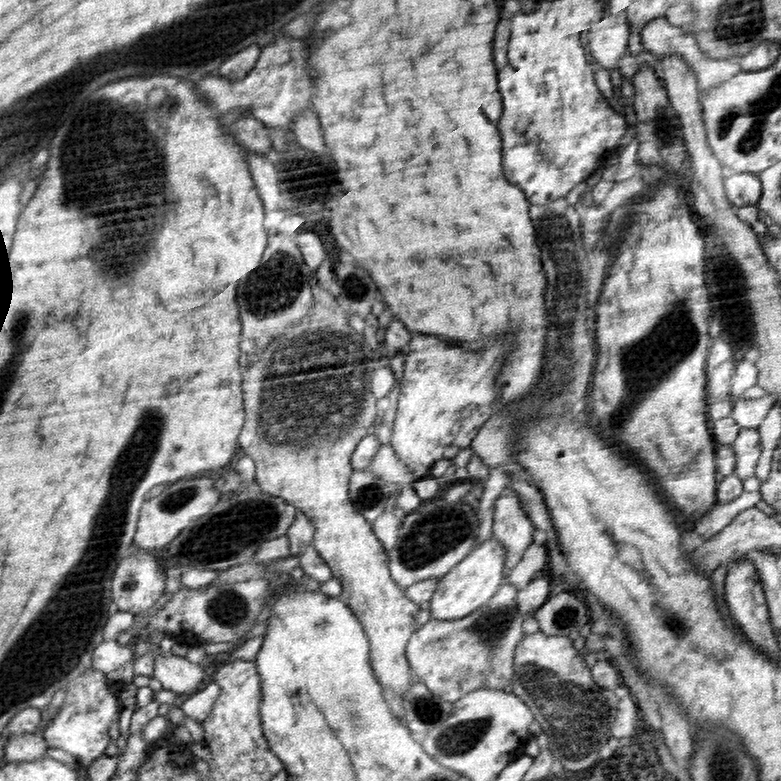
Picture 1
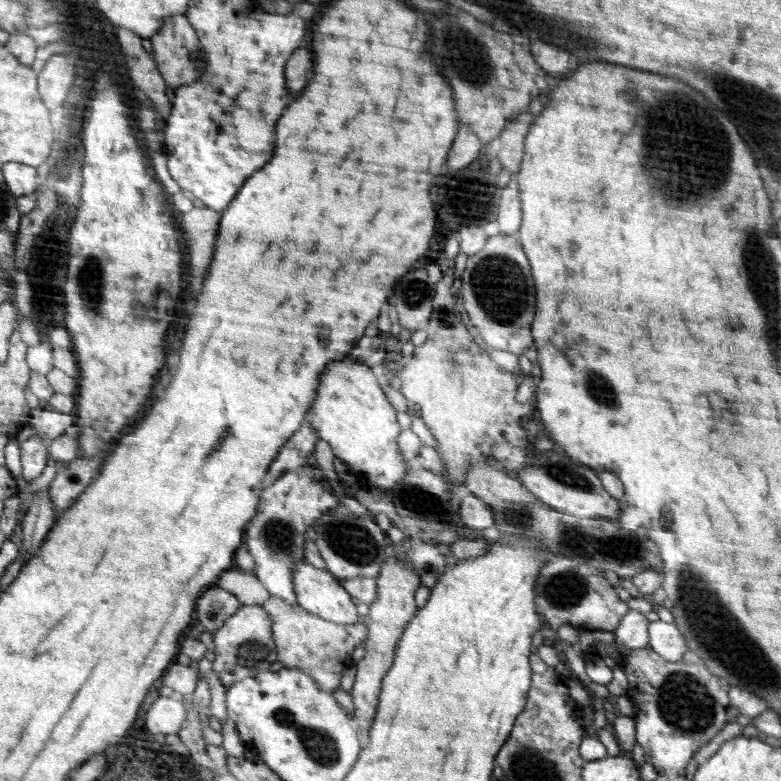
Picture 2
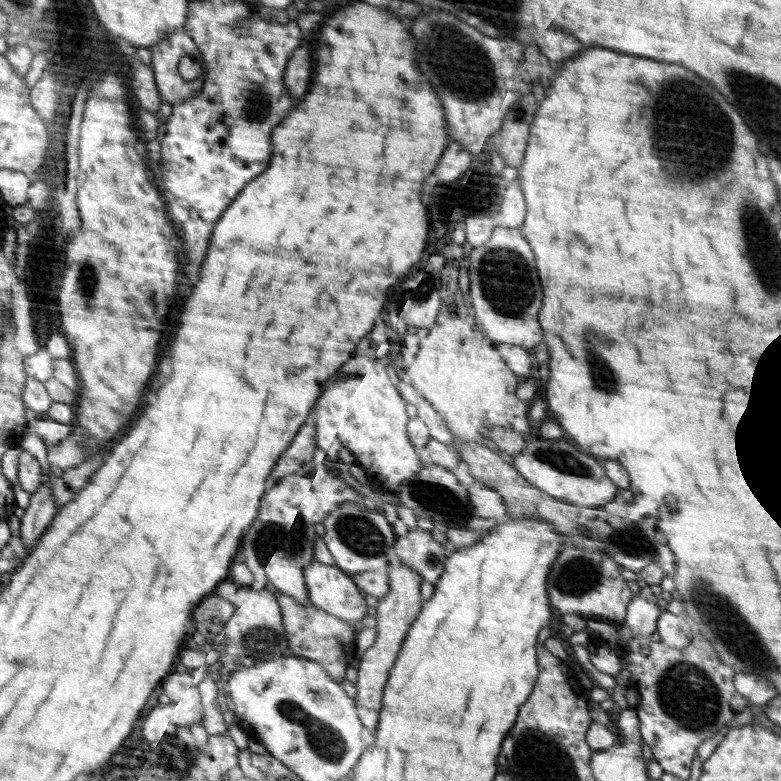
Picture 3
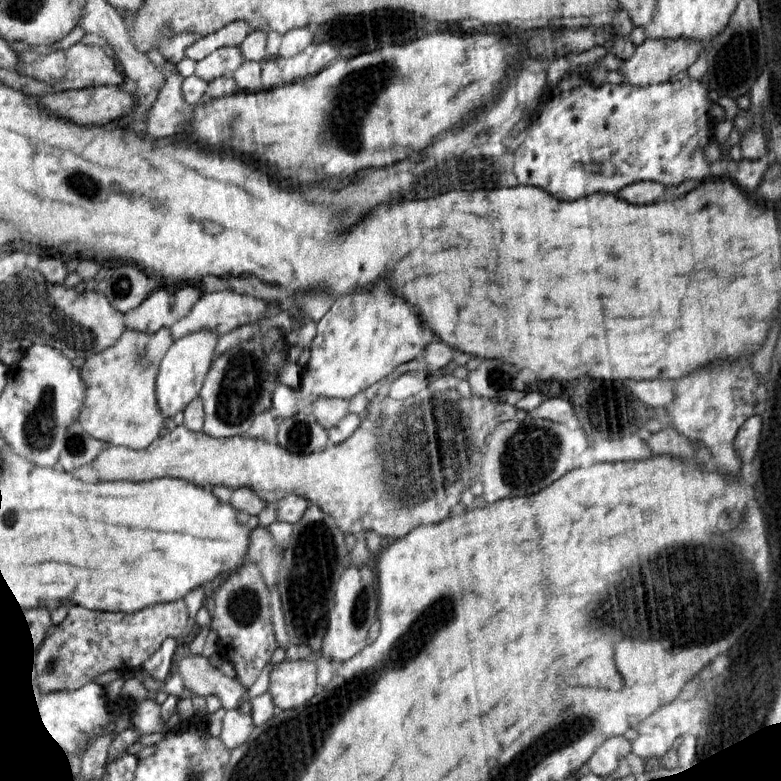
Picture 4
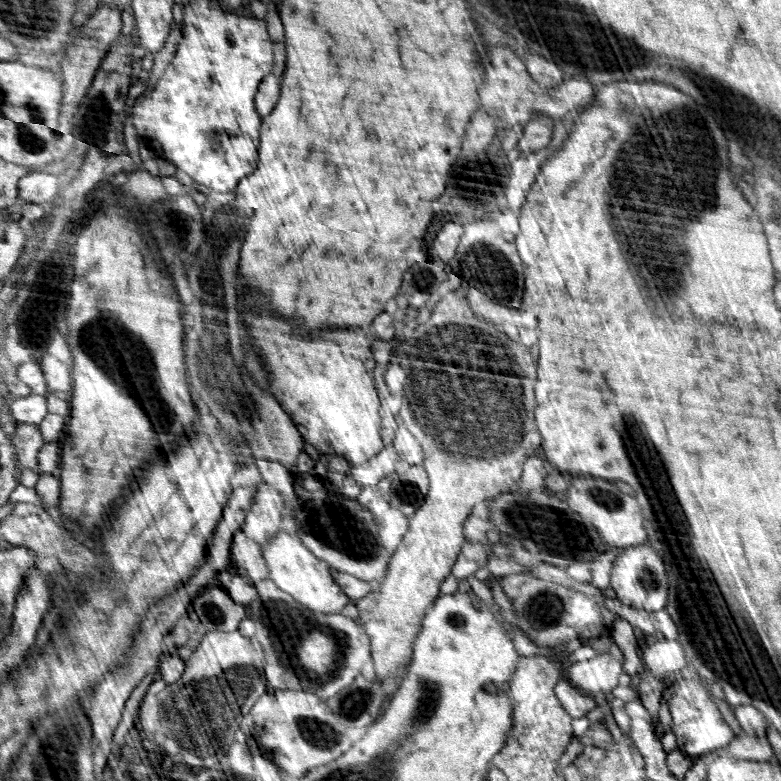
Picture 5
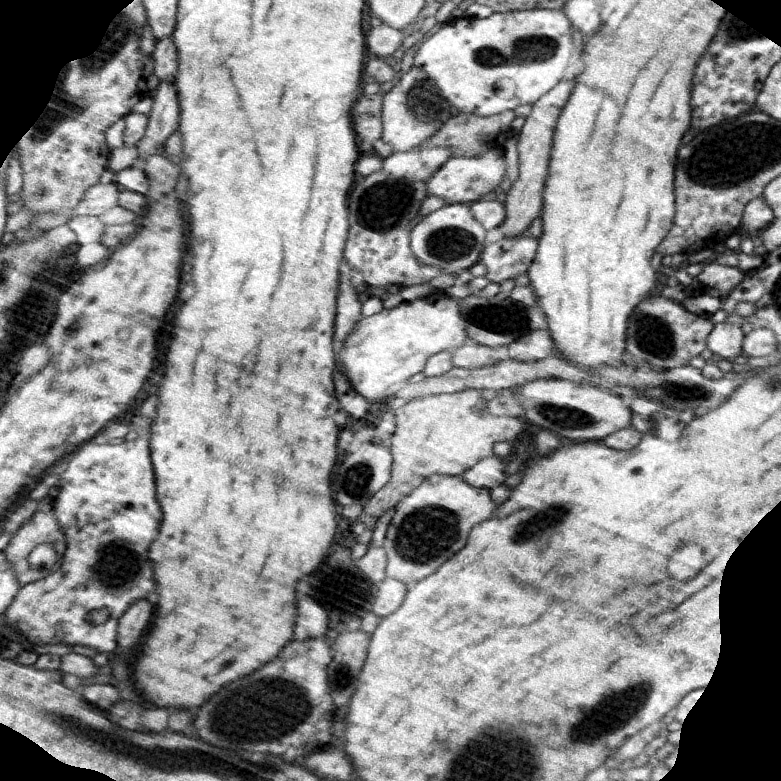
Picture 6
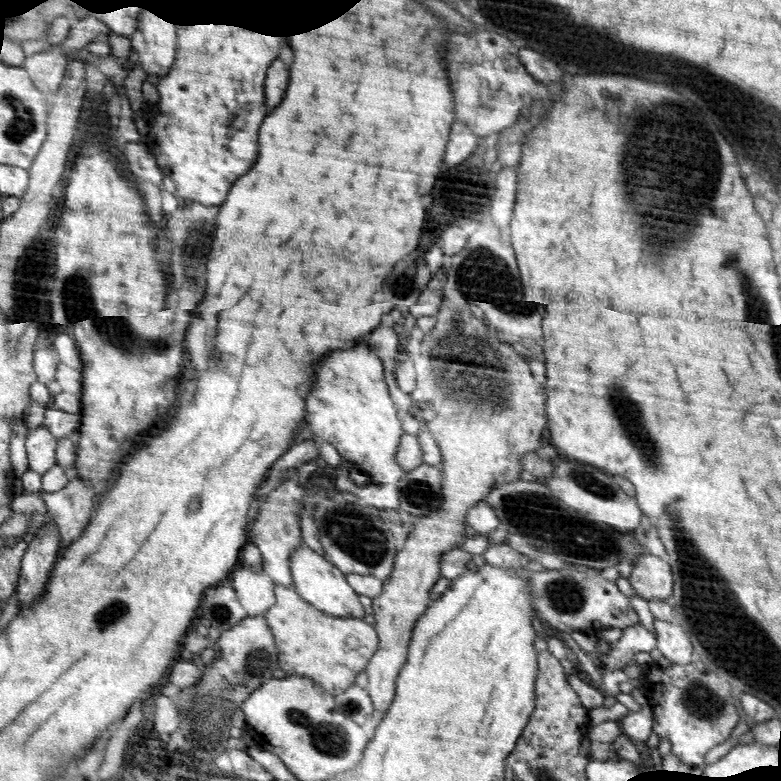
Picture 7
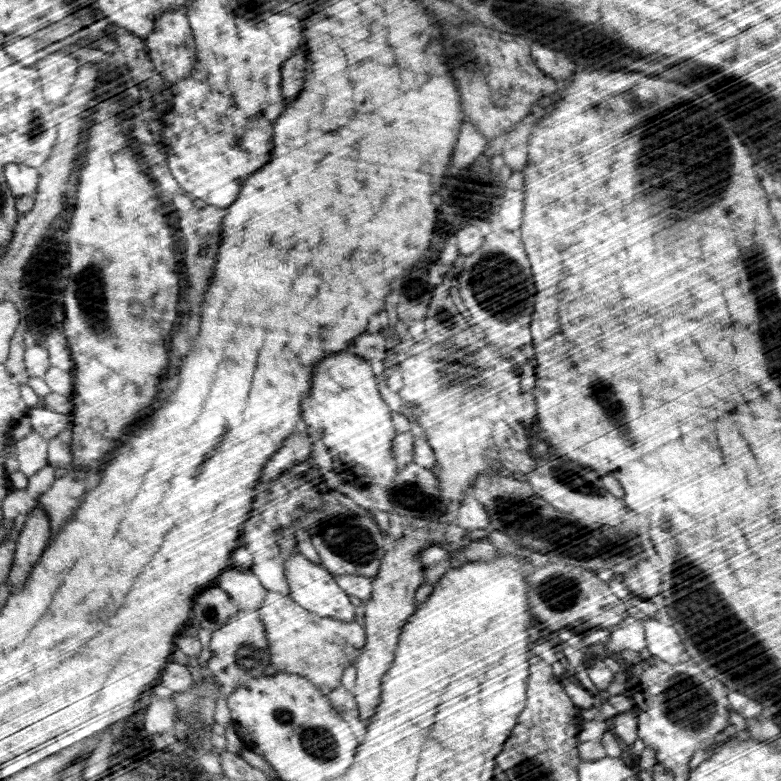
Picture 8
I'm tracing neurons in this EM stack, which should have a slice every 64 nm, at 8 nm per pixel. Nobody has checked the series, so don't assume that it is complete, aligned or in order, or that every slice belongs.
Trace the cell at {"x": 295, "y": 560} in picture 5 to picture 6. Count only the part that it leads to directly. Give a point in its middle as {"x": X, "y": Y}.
{"x": 463, "y": 180}

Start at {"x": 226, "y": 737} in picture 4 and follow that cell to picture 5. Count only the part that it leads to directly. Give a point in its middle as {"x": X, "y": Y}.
{"x": 668, "y": 655}

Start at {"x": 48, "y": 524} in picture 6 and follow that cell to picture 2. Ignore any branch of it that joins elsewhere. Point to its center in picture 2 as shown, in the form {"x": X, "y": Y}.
{"x": 172, "y": 48}

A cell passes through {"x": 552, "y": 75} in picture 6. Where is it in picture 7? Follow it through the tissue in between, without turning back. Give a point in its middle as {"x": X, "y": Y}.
{"x": 295, "y": 717}

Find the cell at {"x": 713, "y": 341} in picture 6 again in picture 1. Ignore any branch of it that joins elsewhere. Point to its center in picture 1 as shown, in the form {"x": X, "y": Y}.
{"x": 176, "y": 675}

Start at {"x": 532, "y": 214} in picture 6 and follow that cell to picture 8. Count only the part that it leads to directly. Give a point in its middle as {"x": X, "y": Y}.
{"x": 470, "y": 413}

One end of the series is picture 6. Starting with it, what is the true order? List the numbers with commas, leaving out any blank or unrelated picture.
6, 3, 2, 8, 7, 4, 1, 5

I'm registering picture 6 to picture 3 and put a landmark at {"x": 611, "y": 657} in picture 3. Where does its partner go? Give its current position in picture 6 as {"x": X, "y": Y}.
{"x": 722, "y": 283}

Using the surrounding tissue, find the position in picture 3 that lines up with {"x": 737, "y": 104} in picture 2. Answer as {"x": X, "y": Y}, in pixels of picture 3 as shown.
{"x": 742, "y": 95}

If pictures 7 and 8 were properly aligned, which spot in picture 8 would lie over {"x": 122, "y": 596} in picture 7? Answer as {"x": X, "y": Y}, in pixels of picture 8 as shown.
{"x": 110, "y": 596}

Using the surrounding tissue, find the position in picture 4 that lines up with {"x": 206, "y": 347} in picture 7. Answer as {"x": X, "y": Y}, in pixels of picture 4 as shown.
{"x": 368, "y": 190}

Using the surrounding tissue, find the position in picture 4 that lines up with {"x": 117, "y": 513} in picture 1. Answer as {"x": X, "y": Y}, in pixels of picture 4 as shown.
{"x": 366, "y": 675}

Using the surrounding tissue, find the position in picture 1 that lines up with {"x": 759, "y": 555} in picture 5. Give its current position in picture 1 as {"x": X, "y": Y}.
{"x": 19, "y": 559}

